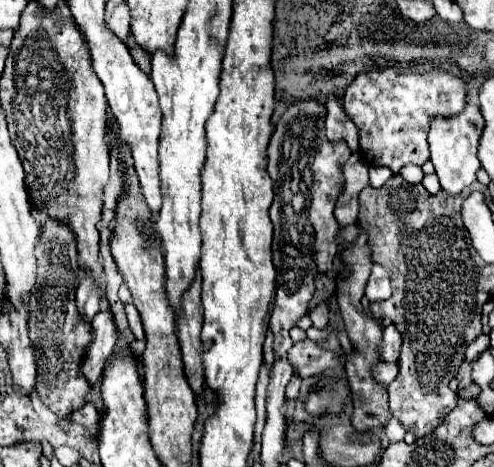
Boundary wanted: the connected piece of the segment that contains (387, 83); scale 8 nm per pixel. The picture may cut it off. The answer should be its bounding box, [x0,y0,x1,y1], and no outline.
[344,68,466,174]

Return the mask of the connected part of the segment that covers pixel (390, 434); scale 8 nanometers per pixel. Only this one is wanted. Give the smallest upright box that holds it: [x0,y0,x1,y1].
[384,416,406,444]

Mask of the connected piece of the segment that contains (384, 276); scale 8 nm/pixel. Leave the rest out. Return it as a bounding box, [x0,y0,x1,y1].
[366,264,392,302]

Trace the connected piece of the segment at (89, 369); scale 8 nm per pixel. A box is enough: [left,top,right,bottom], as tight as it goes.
[80,310,118,386]

